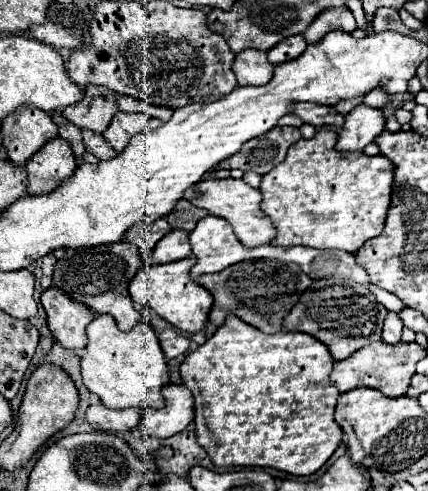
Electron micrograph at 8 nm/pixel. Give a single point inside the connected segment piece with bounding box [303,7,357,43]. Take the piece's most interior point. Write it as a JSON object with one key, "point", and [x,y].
{"point":[341,18]}

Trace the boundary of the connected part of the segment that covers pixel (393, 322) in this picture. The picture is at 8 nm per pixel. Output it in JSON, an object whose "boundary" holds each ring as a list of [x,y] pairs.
{"boundary":[[[387,313],[385,325],[383,325],[383,341],[385,343],[401,341],[401,331],[403,331],[403,321],[399,319],[399,315],[397,313]]]}

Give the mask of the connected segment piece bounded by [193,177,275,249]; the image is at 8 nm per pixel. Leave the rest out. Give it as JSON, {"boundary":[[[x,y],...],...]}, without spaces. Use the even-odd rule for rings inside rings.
{"boundary":[[[209,177],[197,185],[197,191],[201,191],[201,199],[193,199],[193,205],[207,209],[211,215],[225,217],[233,225],[237,239],[245,247],[249,249],[261,247],[275,239],[275,227],[271,219],[265,213],[261,213],[261,191],[259,189],[253,189],[245,181],[233,179],[233,177],[223,177],[223,179]]]}

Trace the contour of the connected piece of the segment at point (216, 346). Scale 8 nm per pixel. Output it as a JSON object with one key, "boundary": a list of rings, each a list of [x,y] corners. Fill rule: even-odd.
{"boundary":[[[229,315],[225,319],[225,323],[213,333],[213,337],[209,337],[199,349],[187,353],[185,361],[179,367],[181,379],[183,379],[185,387],[189,387],[189,391],[193,393],[193,399],[195,399],[197,443],[207,451],[211,461],[219,467],[273,467],[273,469],[287,471],[291,475],[311,475],[311,473],[315,473],[333,455],[333,451],[339,447],[341,437],[343,437],[343,429],[333,419],[333,411],[335,411],[335,403],[337,403],[339,391],[329,381],[331,367],[333,367],[333,357],[329,355],[329,349],[319,339],[313,339],[311,335],[305,335],[305,333],[291,333],[291,331],[289,333],[267,335],[267,333],[255,329],[253,325],[243,323],[235,315]]]}

